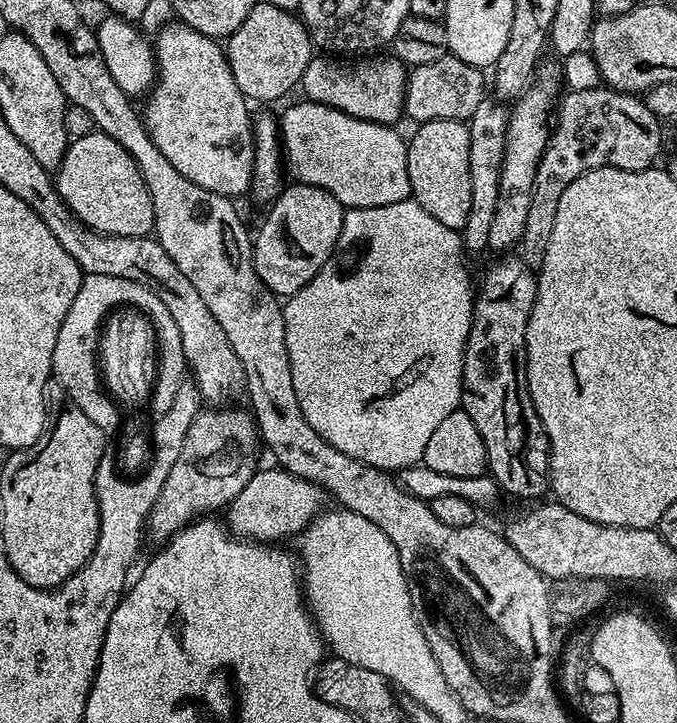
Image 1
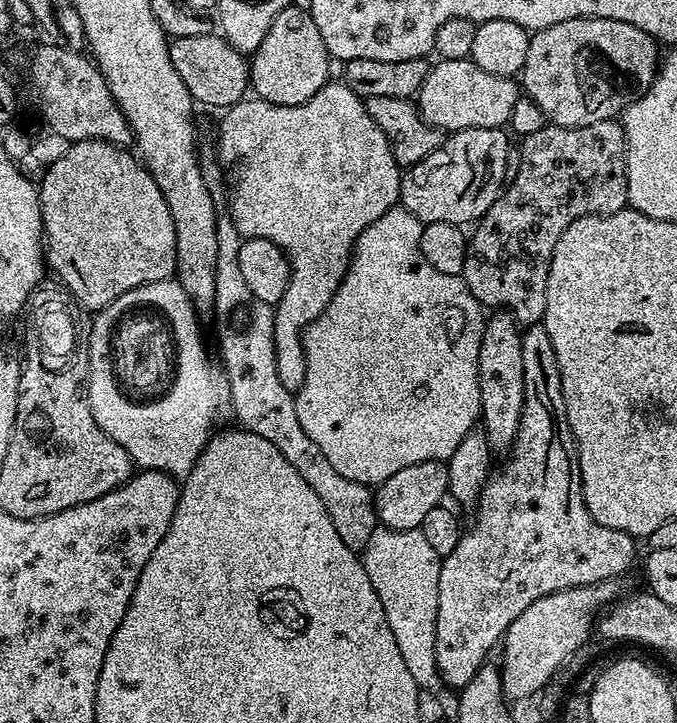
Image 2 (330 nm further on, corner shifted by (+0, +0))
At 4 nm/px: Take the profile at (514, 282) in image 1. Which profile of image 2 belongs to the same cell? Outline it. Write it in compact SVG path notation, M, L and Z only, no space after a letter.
M543 323L533 324L525 327L522 332L522 366L524 367L524 405L522 406L522 418L518 426L518 434L514 438L510 451L507 453L504 465L497 467L484 483L484 489L479 500L476 501L474 508L476 517L472 520L472 525L463 529L458 546L450 550L448 556L440 561L440 573L438 574L438 622L436 623L436 641L434 642L434 654L436 655L436 665L440 671L440 679L449 689L459 690L464 688L474 674L489 659L488 651L492 647L497 647L498 642L503 641L504 632L538 598L546 594L561 592L567 588L577 588L583 584L597 584L603 580L616 580L620 575L631 566L636 560L637 541L630 534L610 530L598 522L586 510L586 502L582 494L582 482L580 481L580 459L576 449L576 440L572 437L570 422L566 418L566 406L562 398L560 389L560 371L558 370L558 358L554 354L554 345L550 342L550 334L546 334Z

